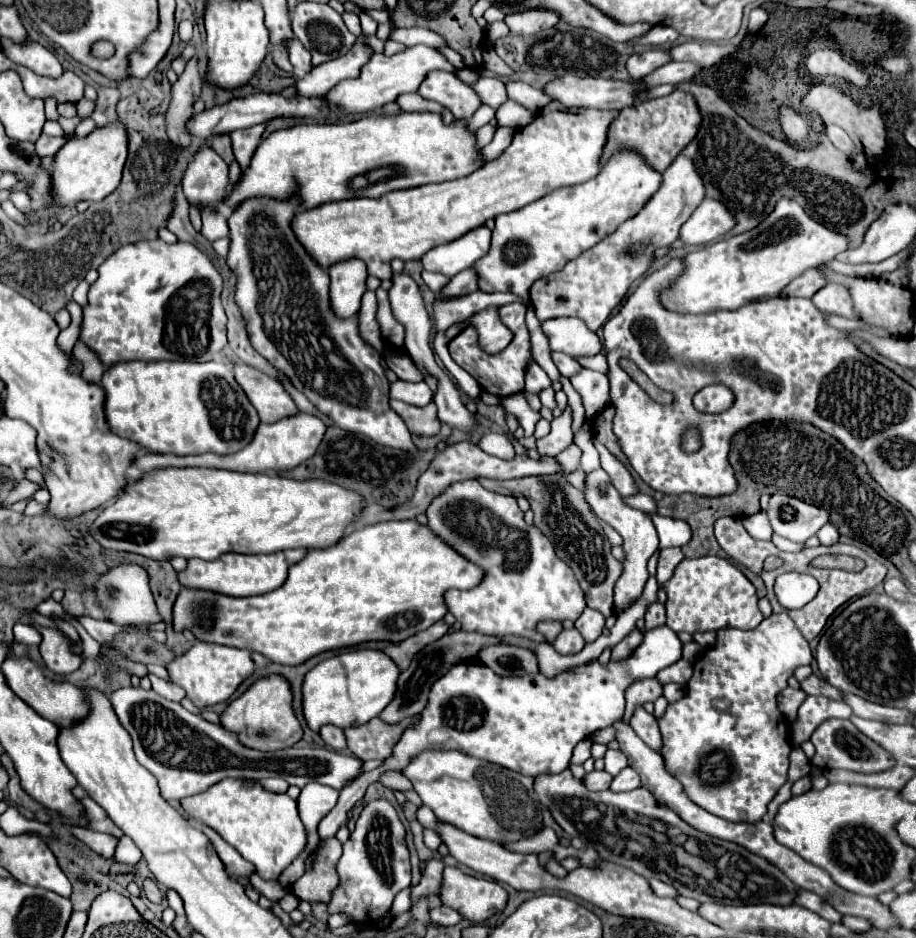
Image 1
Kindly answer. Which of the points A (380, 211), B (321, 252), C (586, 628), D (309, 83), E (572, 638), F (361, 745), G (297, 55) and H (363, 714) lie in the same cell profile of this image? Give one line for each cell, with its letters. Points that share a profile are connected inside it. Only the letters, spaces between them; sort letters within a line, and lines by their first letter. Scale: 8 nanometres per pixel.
A B
C
D
E
F
G
H

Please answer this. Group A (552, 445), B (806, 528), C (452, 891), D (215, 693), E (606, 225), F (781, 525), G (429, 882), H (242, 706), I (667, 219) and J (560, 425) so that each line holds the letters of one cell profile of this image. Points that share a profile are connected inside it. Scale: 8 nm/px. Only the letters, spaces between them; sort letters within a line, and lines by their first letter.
A J
B F
C
D
E
G
H
I

